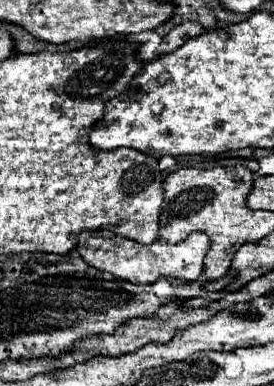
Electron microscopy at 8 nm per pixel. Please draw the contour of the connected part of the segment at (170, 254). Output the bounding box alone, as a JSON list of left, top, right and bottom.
[77,231,207,285]

